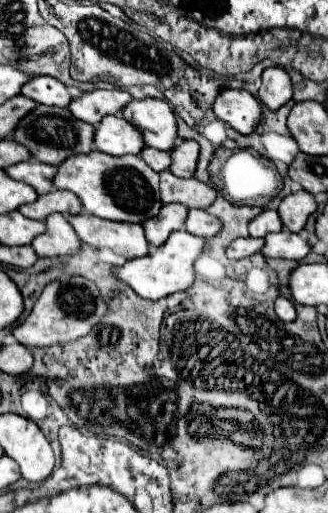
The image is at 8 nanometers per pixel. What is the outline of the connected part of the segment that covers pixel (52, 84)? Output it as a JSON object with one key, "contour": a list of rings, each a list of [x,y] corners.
{"contour":[[[33,75],[29,77],[29,83],[25,83],[23,93],[33,99],[35,103],[43,105],[57,105],[67,107],[71,101],[71,95],[67,93],[65,85],[49,75]]]}

